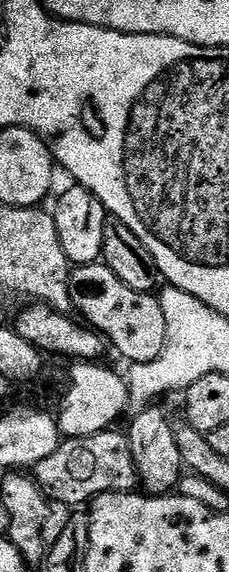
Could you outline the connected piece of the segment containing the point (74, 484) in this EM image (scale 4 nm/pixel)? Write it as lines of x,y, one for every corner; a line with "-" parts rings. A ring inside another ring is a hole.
109,429
77,439
65,438
50,457
38,461
34,468
36,483
54,503
66,503
79,508
79,503
91,504
93,499
115,491
135,492
138,487
134,457
130,453
127,434

